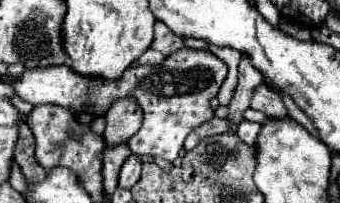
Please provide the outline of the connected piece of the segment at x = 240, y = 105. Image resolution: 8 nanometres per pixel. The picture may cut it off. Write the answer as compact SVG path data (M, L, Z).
M242 55L242 61L240 61L240 67L238 67L238 87L236 87L236 93L228 105L230 109L230 115L228 119L232 119L234 127L232 131L236 131L238 123L242 121L242 115L246 109L250 109L250 101L252 101L252 95L256 91L256 87L264 81L262 73L250 63L250 57L248 55Z

